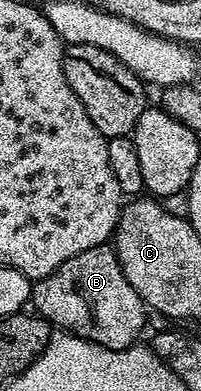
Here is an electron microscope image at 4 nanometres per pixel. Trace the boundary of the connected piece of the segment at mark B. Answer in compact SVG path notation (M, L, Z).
M112 246L83 249L71 261L63 261L47 277L33 283L31 307L54 328L68 331L88 343L98 343L107 349L122 351L134 346L145 327L147 308L135 293L131 281L123 277L123 269Z

